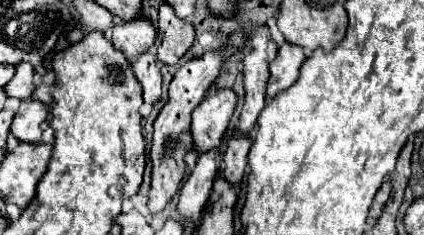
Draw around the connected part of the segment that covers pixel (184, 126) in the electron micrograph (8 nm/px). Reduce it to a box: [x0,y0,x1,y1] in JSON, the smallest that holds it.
[148,33,242,213]

